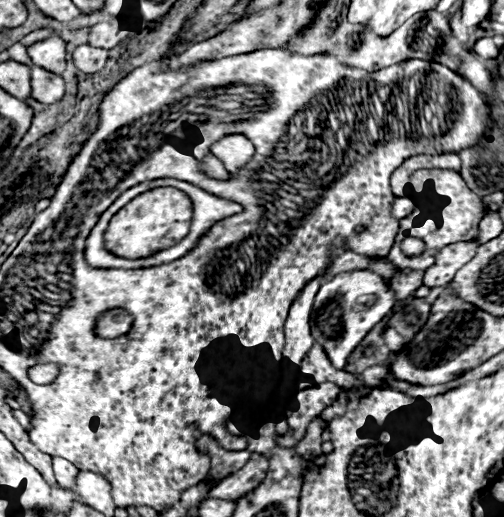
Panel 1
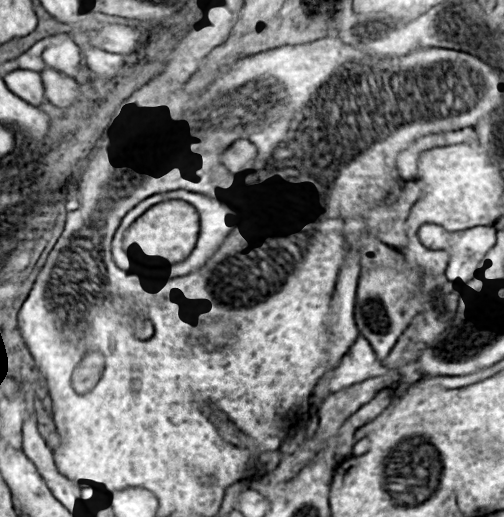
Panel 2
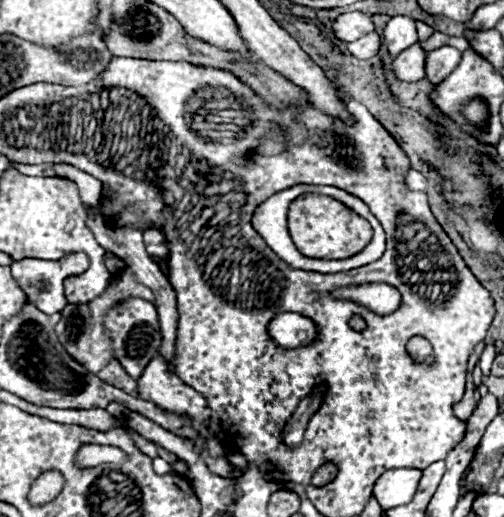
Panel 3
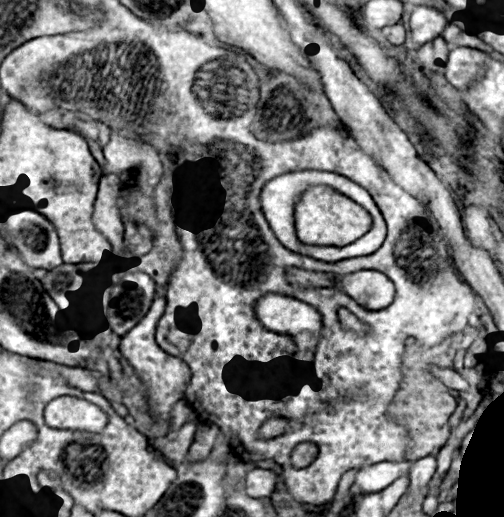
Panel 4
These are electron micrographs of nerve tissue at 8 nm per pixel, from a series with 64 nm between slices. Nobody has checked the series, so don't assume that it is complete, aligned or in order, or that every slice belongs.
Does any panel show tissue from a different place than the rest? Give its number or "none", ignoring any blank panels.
none

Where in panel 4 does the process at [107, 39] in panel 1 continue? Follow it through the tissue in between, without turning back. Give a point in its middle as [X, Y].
[383, 12]

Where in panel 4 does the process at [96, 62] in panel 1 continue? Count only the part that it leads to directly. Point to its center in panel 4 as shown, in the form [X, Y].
[395, 33]

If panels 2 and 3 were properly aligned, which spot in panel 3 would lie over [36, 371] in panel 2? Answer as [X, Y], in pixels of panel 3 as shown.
[478, 352]

